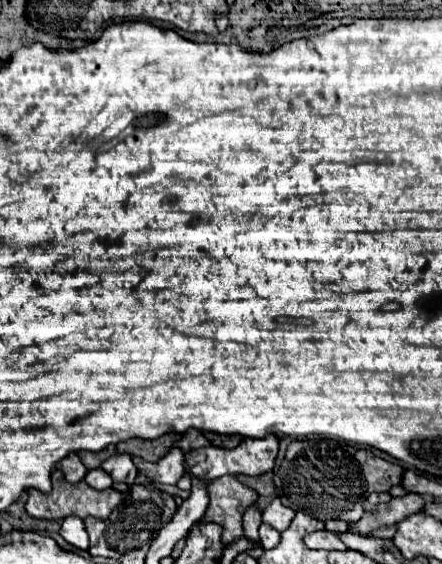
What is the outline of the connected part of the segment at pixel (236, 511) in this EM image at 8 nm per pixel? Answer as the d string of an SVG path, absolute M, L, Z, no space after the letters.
M218 477L218 481L206 483L208 489L208 509L200 523L216 523L222 527L222 543L230 545L240 539L242 533L242 513L246 507L258 501L258 493L242 483L236 477Z

